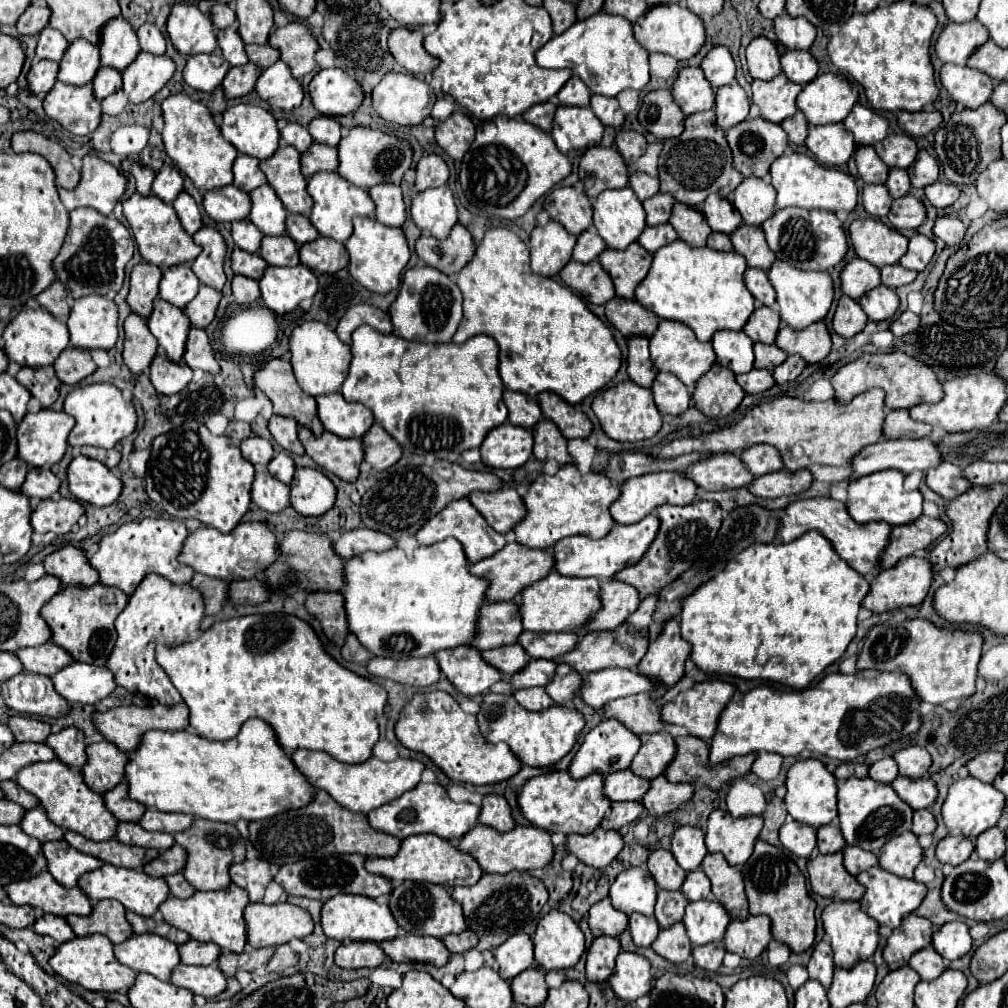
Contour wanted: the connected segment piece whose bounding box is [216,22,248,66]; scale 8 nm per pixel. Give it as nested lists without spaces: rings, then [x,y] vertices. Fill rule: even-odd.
[[[236,22],[230,28],[220,30],[216,34],[216,38],[218,38],[218,46],[220,46],[224,58],[230,62],[230,66],[242,66],[242,64],[248,62],[248,56],[244,52],[244,42],[238,34]]]

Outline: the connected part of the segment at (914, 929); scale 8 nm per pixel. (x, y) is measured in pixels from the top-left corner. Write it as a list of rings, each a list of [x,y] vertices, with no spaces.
[[[906,916],[900,924],[900,928],[896,928],[892,932],[892,936],[888,938],[886,946],[884,946],[884,960],[890,966],[890,970],[902,968],[908,964],[910,956],[926,946],[930,946],[932,942],[932,924],[926,918],[920,916]]]

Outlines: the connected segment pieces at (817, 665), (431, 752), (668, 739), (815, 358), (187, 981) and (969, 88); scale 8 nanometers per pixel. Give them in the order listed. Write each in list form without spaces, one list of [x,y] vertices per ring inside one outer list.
[[[810,530],[804,536],[800,536],[798,540],[788,542],[788,544],[752,544],[746,550],[742,550],[734,560],[730,560],[726,564],[726,568],[720,574],[716,574],[710,582],[706,582],[694,594],[684,598],[682,612],[680,612],[682,638],[692,644],[692,656],[690,658],[706,674],[730,674],[730,676],[740,676],[740,678],[746,678],[746,680],[764,678],[764,680],[770,680],[770,682],[780,682],[784,686],[802,690],[808,684],[812,684],[824,672],[824,668],[828,668],[832,662],[836,662],[846,652],[850,640],[856,634],[858,610],[860,610],[860,604],[862,604],[864,596],[868,594],[868,588],[870,588],[870,584],[856,570],[852,570],[842,558],[838,558],[836,550],[830,546],[830,542],[826,542],[824,534],[818,532],[818,530]]]
[[[422,692],[414,694],[412,700],[404,706],[400,720],[394,728],[398,740],[416,752],[424,752],[432,762],[446,772],[454,782],[466,784],[496,784],[510,780],[522,768],[522,762],[514,758],[514,752],[504,742],[492,744],[482,738],[478,730],[478,720],[472,714],[466,714],[460,704],[448,692]]]
[[[668,732],[642,734],[640,740],[642,740],[642,746],[632,760],[630,770],[638,776],[652,780],[666,770],[670,760],[674,760],[676,742]]]
[[[820,320],[820,322],[810,324],[804,330],[782,326],[776,338],[776,346],[788,356],[798,354],[808,364],[816,364],[828,356],[832,342],[830,342],[830,332],[824,320]]]
[[[180,964],[170,978],[172,984],[190,988],[194,994],[206,996],[206,998],[216,998],[226,990],[226,976],[222,970],[218,970],[218,964],[212,966],[188,966]]]
[[[944,64],[940,70],[940,82],[948,90],[950,98],[964,108],[982,106],[992,94],[992,80],[988,74],[970,70],[968,66]]]

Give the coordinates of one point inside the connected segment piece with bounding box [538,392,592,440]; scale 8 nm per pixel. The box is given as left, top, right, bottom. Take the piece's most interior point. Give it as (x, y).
(571, 421)

